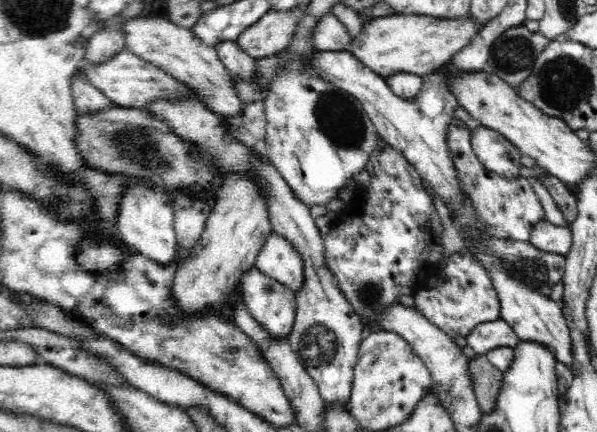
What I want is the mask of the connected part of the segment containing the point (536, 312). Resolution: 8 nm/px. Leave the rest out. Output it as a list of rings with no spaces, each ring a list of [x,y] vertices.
[[[477,245],[469,250],[474,252],[476,258],[491,276],[492,284],[499,294],[499,302],[501,303],[500,319],[515,332],[520,341],[540,344],[554,356],[556,362],[564,364],[569,370],[573,371],[573,366],[575,366],[573,339],[571,339],[571,330],[568,328],[568,323],[563,312],[559,309],[558,303],[531,291],[531,289],[527,289],[527,287],[523,287],[519,281],[510,278],[507,273],[503,273],[499,261],[483,255],[481,250],[477,249]]]

